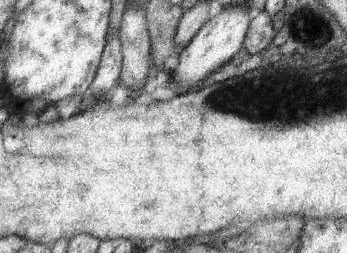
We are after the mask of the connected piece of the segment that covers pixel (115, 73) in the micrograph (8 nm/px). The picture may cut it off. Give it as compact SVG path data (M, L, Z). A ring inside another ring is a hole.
M110 28L94 81L90 85L90 91L94 93L94 98L102 93L108 93L112 87L117 85L122 71L123 59L120 33L112 31Z

